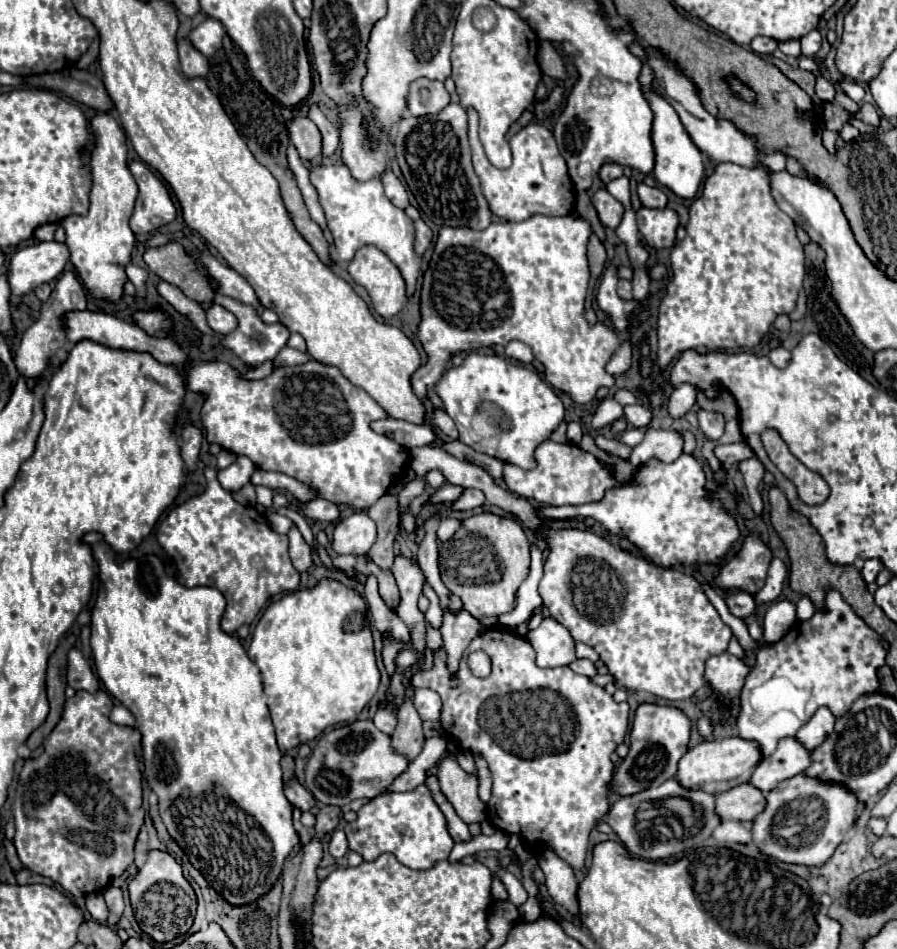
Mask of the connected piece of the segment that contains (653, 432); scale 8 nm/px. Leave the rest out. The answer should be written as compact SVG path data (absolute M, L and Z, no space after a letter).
M647 429L645 441L637 445L629 457L633 465L647 463L649 459L661 459L663 463L673 463L679 459L683 447L683 439L677 431L661 431L661 429Z

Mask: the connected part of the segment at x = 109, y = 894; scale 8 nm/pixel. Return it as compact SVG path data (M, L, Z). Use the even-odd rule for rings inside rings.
M107 887L107 889L103 891L103 897L105 897L107 907L109 907L109 911L111 911L107 923L109 923L109 925L115 925L115 923L119 921L121 913L123 913L123 893L121 893L121 889L117 889L117 887Z

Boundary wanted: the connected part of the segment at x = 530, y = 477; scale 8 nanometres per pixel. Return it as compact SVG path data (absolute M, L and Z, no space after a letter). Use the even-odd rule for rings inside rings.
M545 441L537 447L537 467L531 471L525 471L517 465L505 465L503 479L509 487L509 491L517 493L519 497L525 497L529 501L537 501L539 505L585 505L601 501L607 489L619 487L621 483L615 479L615 473L611 467L603 465L595 455L583 451L577 445L571 443L555 443Z

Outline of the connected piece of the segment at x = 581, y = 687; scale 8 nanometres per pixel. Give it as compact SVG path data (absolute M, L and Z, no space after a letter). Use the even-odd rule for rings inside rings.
M487 629L483 635L475 637L465 649L459 669L455 673L447 667L445 649L439 647L433 657L433 667L429 671L419 671L413 675L413 687L429 687L441 695L441 727L445 737L455 739L461 751L479 753L491 771L493 787L489 801L489 823L505 833L519 833L527 849L541 849L549 843L555 853L565 859L573 869L583 869L587 855L587 843L591 829L609 811L607 787L613 779L611 753L623 743L629 727L629 705L615 703L603 687L591 683L589 677L573 673L569 667L541 669L535 665L535 651L527 639L517 637L505 629ZM471 649L483 649L491 657L491 675L485 679L475 679L467 667L467 655ZM535 691L535 711L531 709L531 697L521 697L523 693ZM513 693L517 693L517 731L513 719Z

